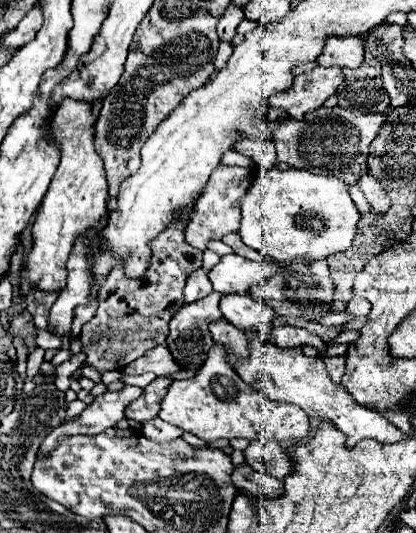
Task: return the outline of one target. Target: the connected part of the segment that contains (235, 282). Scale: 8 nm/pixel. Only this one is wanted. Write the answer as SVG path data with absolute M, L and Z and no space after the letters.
M223 255L221 261L209 271L209 281L217 293L249 293L249 289L263 283L267 275L275 275L279 267L281 263L273 261L251 261L239 255Z

